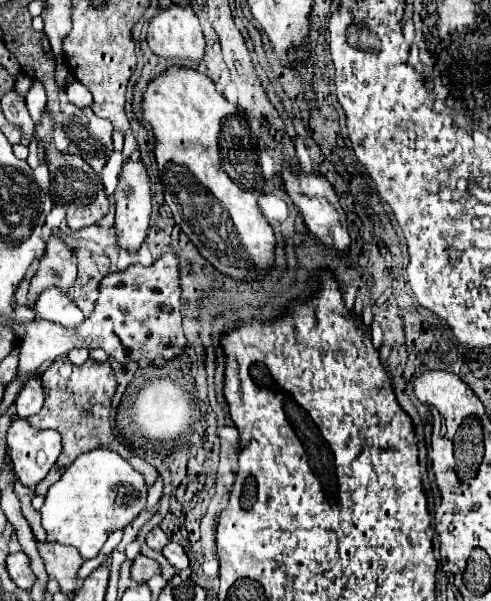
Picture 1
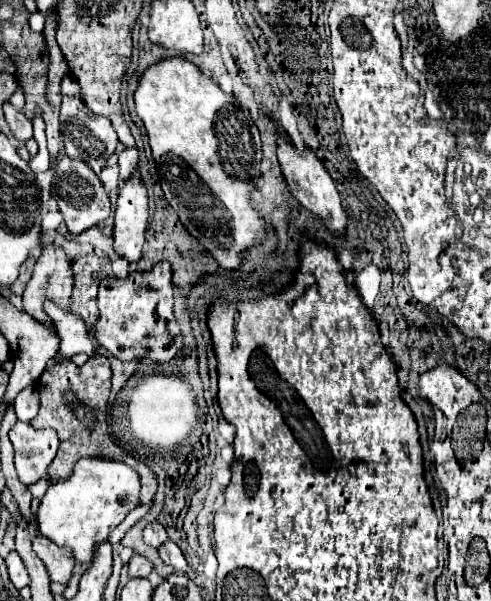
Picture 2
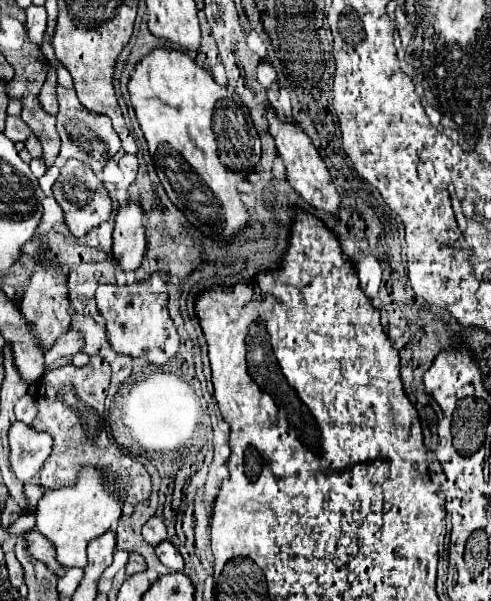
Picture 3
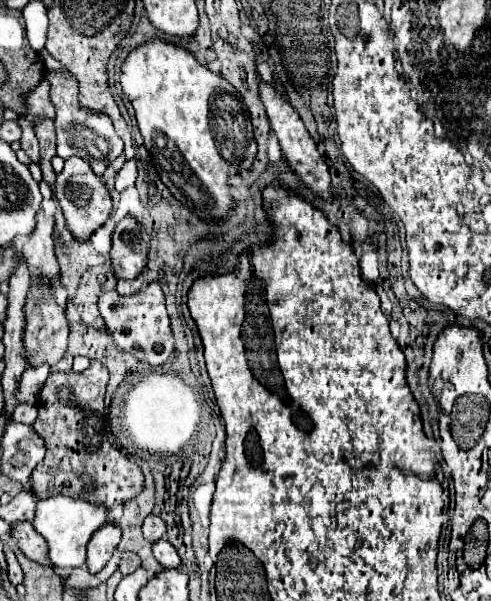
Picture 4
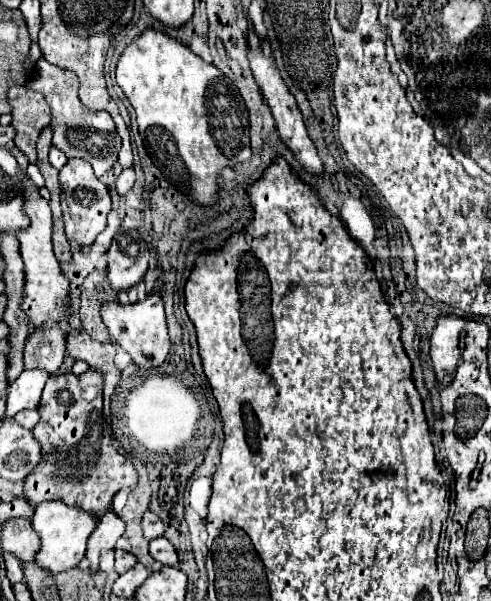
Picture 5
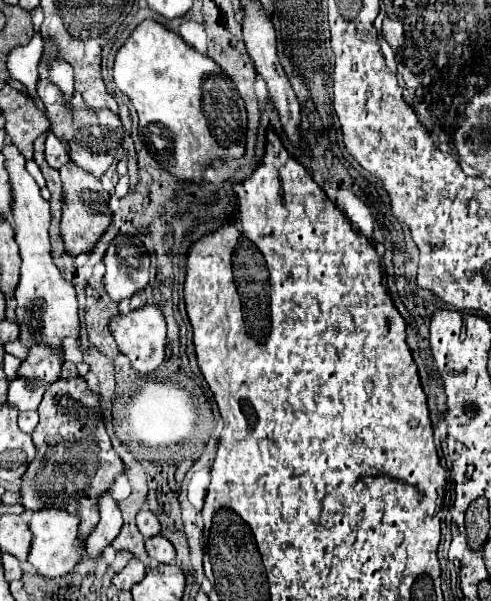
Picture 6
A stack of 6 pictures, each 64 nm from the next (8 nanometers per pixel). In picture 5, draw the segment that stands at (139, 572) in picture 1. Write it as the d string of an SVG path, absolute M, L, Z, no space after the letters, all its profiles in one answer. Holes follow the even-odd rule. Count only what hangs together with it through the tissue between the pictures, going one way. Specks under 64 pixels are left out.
M116 550L116 572L118 574L124 574L128 572L134 564L138 562L138 558L126 550Z

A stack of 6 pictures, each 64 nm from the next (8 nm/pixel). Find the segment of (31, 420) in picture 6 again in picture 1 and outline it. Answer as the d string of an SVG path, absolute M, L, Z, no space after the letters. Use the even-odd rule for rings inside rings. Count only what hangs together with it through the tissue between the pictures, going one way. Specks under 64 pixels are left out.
M34 376L26 382L26 386L20 390L18 398L16 398L16 408L18 408L18 416L20 418L28 418L32 414L36 414L44 404L44 386L40 376Z

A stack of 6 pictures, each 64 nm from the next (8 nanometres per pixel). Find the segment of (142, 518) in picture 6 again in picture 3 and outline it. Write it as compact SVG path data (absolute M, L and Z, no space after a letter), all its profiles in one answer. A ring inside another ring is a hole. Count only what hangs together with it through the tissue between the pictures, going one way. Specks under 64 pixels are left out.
M152 516L144 528L142 528L142 534L144 534L144 540L150 544L150 546L158 546L158 542L164 542L166 540L166 526L160 518Z

